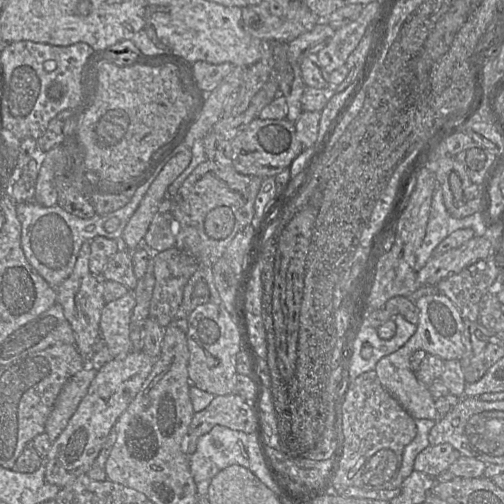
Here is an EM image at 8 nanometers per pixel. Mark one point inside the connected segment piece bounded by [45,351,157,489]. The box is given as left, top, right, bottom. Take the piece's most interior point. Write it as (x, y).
(116, 384)

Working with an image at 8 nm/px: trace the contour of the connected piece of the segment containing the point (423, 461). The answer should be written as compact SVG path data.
M449 443L429 445L420 452L414 464L414 470L430 476L439 476L448 471L461 453Z

